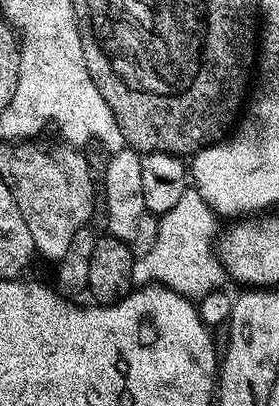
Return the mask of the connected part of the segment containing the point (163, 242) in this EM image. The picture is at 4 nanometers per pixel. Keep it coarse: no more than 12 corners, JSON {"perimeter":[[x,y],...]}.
{"perimeter":[[187,189],[160,216],[135,284],[191,301],[227,282],[214,213]]}

